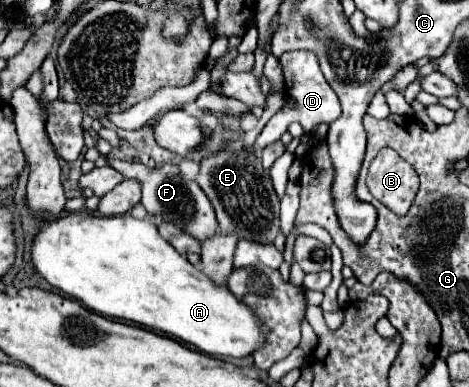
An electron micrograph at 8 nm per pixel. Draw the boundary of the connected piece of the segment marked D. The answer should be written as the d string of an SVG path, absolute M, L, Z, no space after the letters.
M291 51L281 56L281 67L284 76L287 95L291 99L291 107L282 108L265 125L262 132L254 143L254 149L264 148L266 145L280 140L282 135L287 132L289 123L299 121L305 129L305 133L311 133L311 129L319 123L333 123L339 113L337 113L337 95L331 89L331 85L325 81L319 61L311 51Z

